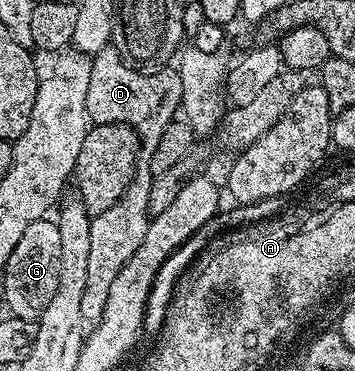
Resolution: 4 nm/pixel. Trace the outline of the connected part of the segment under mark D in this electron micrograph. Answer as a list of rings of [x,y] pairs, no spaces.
[[[116,45],[104,46],[100,52],[92,55],[91,84],[87,84],[87,112],[90,123],[102,126],[108,122],[125,122],[137,133],[139,157],[137,171],[127,184],[127,192],[107,208],[89,219],[91,228],[91,253],[87,260],[87,284],[83,288],[83,320],[86,327],[92,328],[103,316],[103,307],[107,305],[107,296],[111,293],[111,284],[119,276],[119,268],[131,256],[135,248],[147,236],[151,217],[148,210],[151,186],[154,175],[149,161],[163,130],[174,120],[181,104],[180,76],[173,68],[161,68],[156,72],[142,72],[134,68],[121,57]]]

